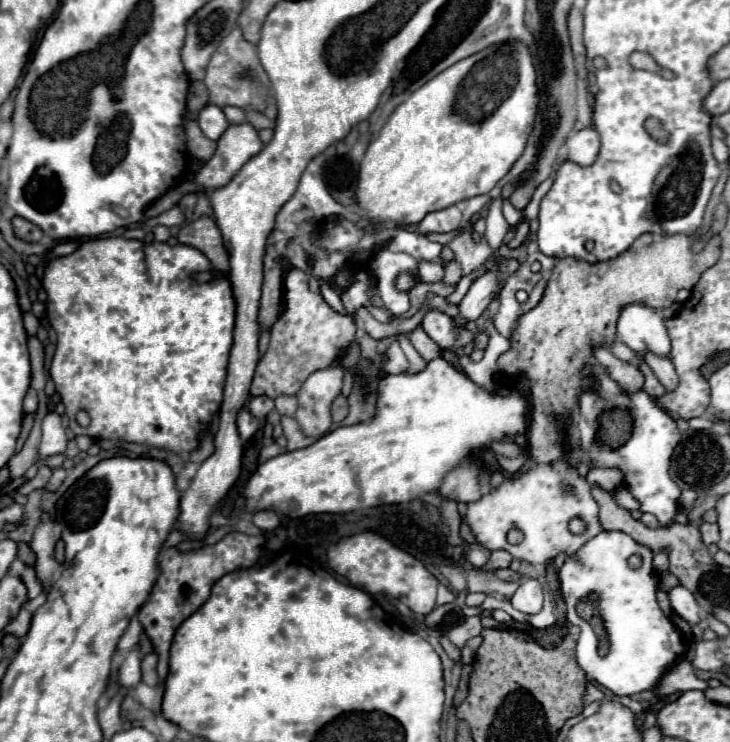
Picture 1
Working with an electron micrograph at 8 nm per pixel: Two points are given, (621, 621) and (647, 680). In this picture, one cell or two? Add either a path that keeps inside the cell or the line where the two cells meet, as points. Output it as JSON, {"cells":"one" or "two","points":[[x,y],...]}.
{"cells":"one","points":[[627,652]]}

